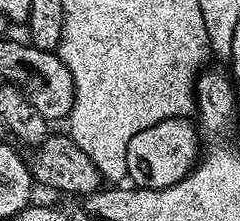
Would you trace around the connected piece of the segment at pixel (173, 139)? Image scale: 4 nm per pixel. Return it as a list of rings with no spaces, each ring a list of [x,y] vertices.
[[[188,117],[159,120],[159,124],[135,132],[131,144],[127,144],[128,181],[142,190],[162,190],[171,188],[171,184],[179,184],[179,180],[186,178],[199,161],[197,142],[198,127]]]

